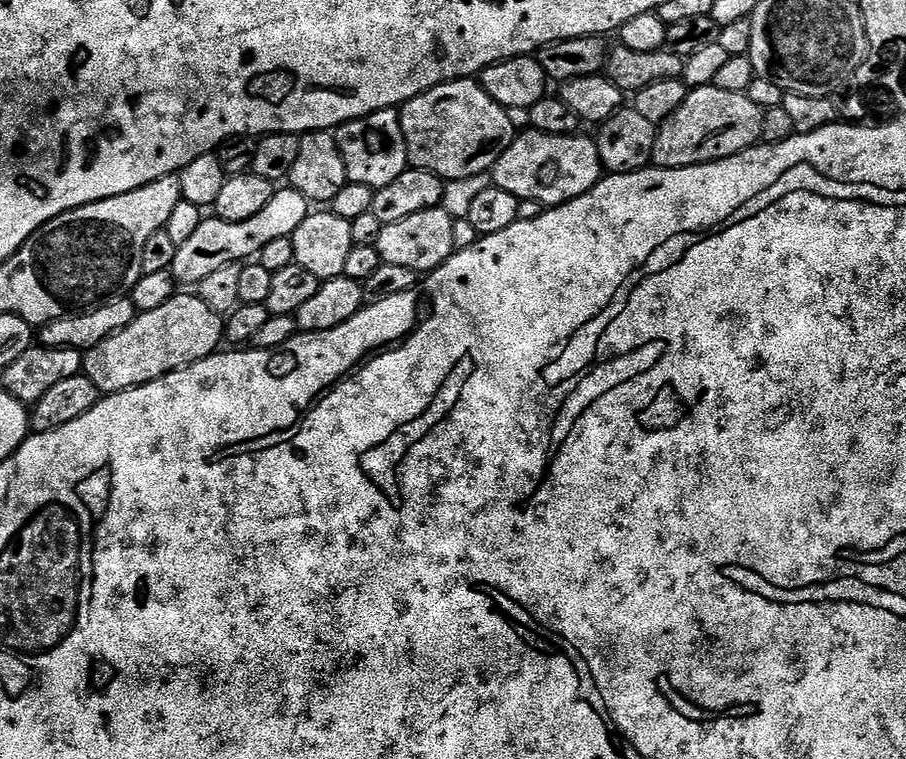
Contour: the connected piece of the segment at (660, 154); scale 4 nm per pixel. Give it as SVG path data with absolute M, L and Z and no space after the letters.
M714 86L693 88L686 102L659 125L652 164L657 168L685 168L725 160L747 148L755 148L762 140L763 117L762 109L754 106L745 93L718 90Z

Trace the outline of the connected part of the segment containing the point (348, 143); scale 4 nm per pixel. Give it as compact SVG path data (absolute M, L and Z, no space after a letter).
M395 108L378 110L346 122L335 129L334 135L342 162L346 166L349 184L370 186L373 190L390 186L390 182L394 182L394 178L398 178L398 174L410 166L400 114Z

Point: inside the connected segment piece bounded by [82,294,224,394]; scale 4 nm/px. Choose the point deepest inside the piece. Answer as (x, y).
(184, 330)

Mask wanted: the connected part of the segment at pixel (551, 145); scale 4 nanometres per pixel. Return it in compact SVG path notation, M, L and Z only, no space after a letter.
M521 131L496 160L491 171L493 185L514 194L520 201L536 200L545 206L565 204L586 194L602 178L602 165L595 139L580 135Z

